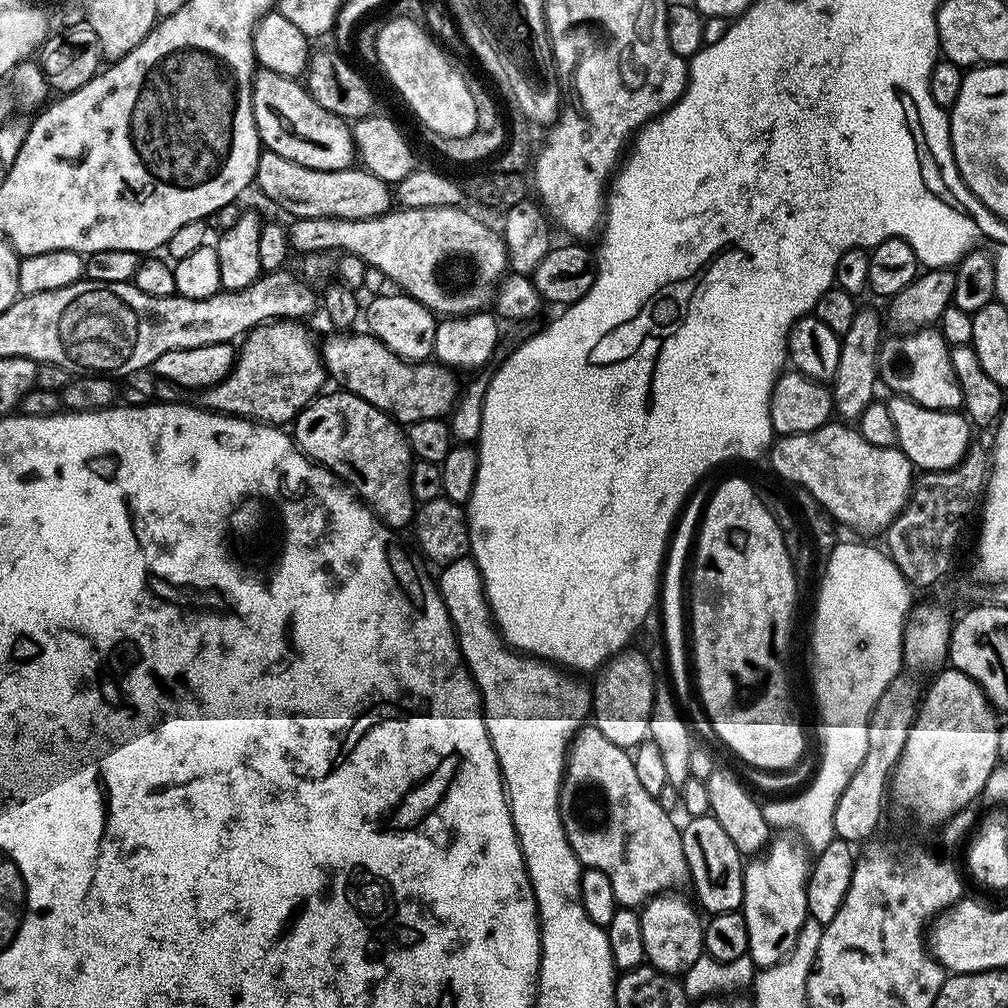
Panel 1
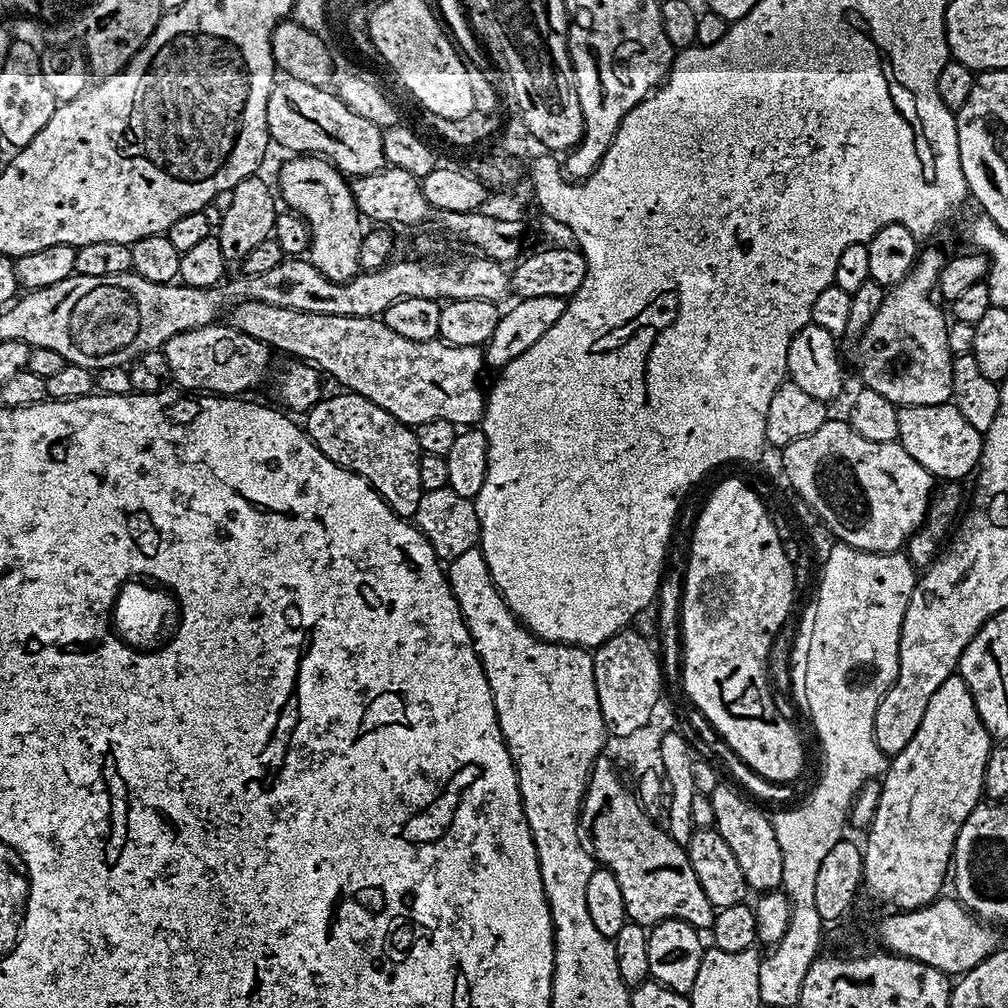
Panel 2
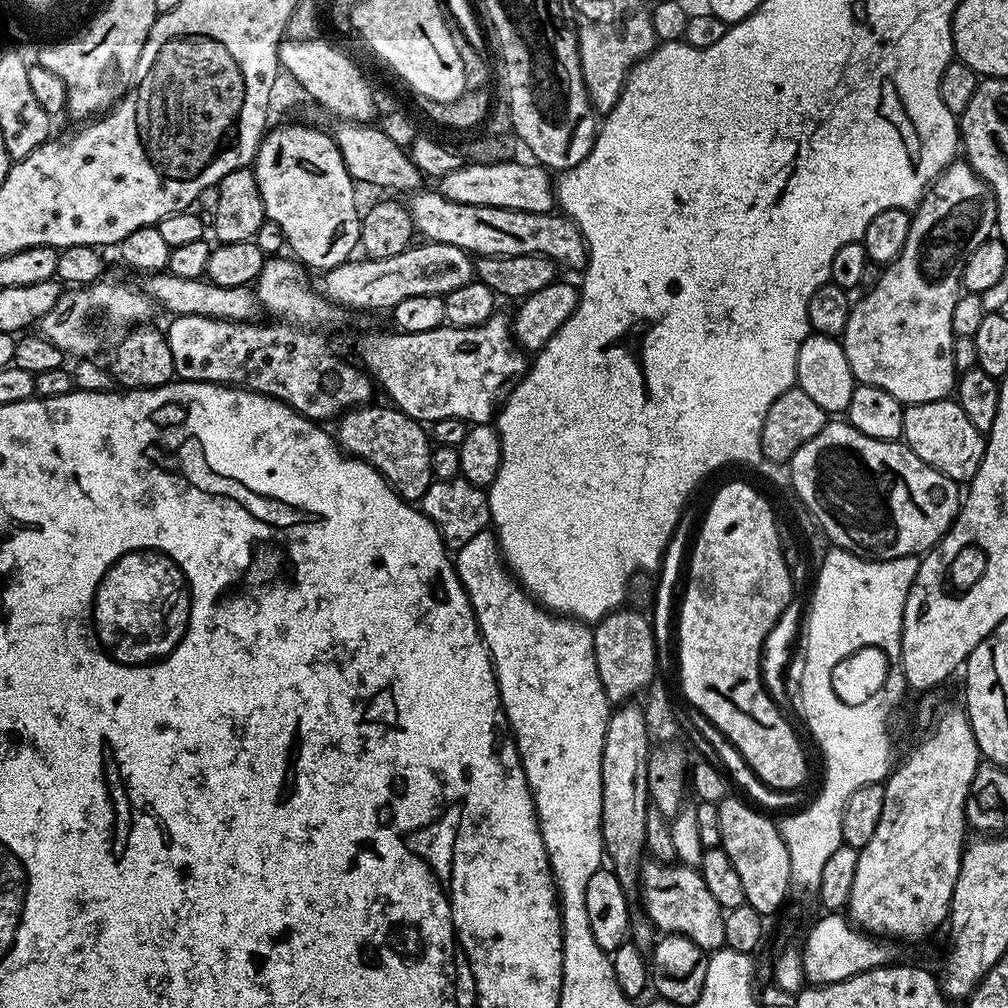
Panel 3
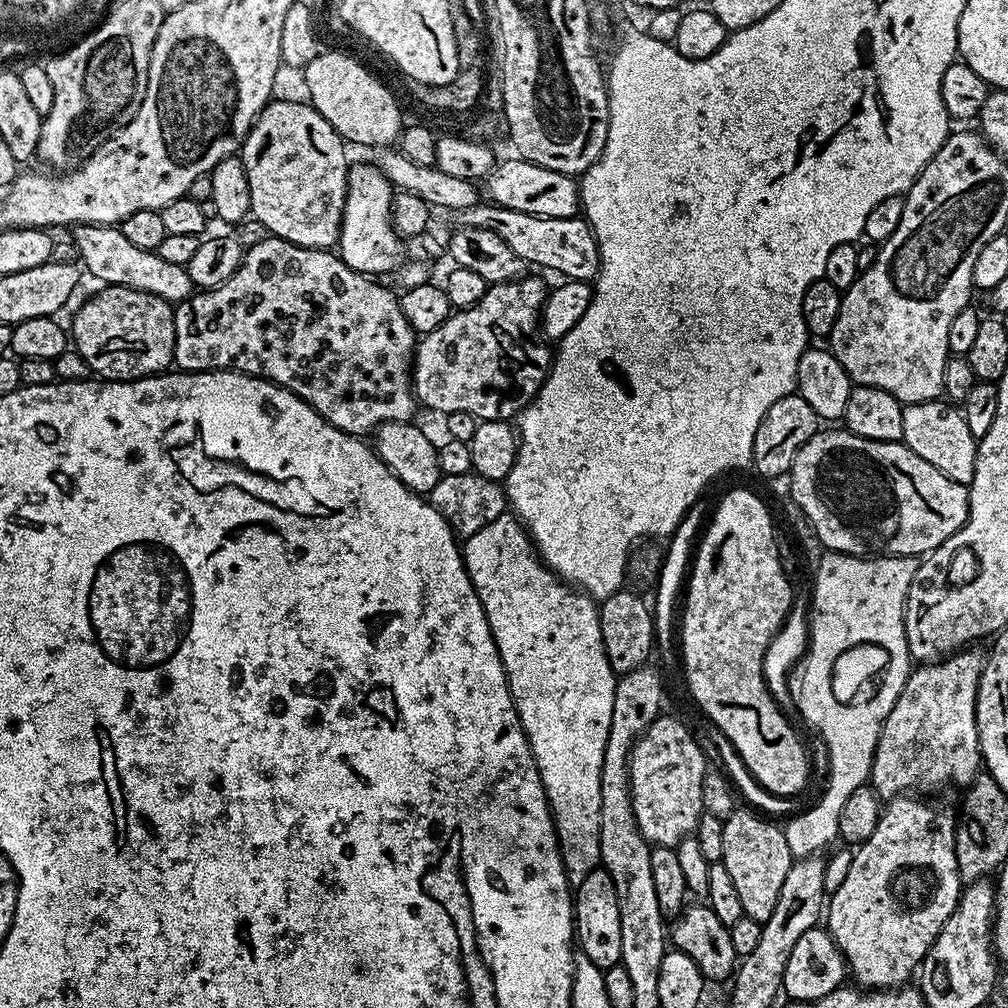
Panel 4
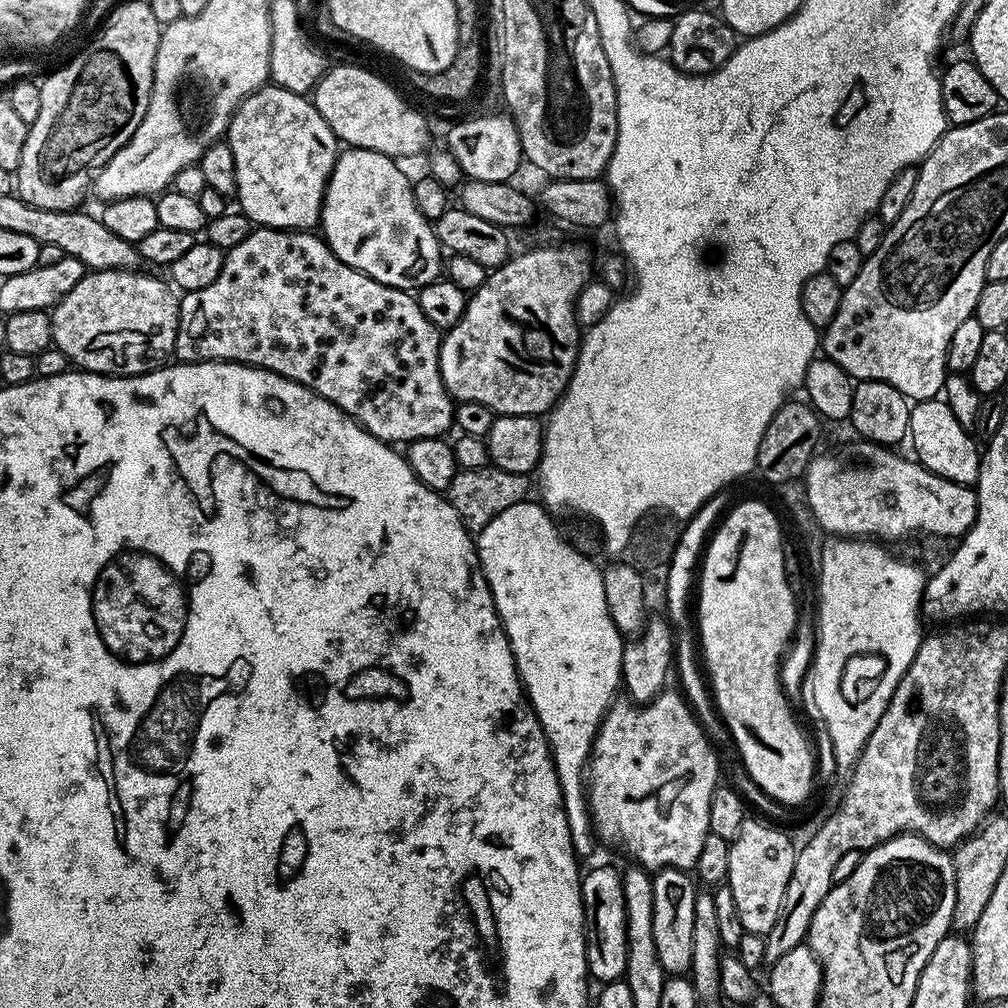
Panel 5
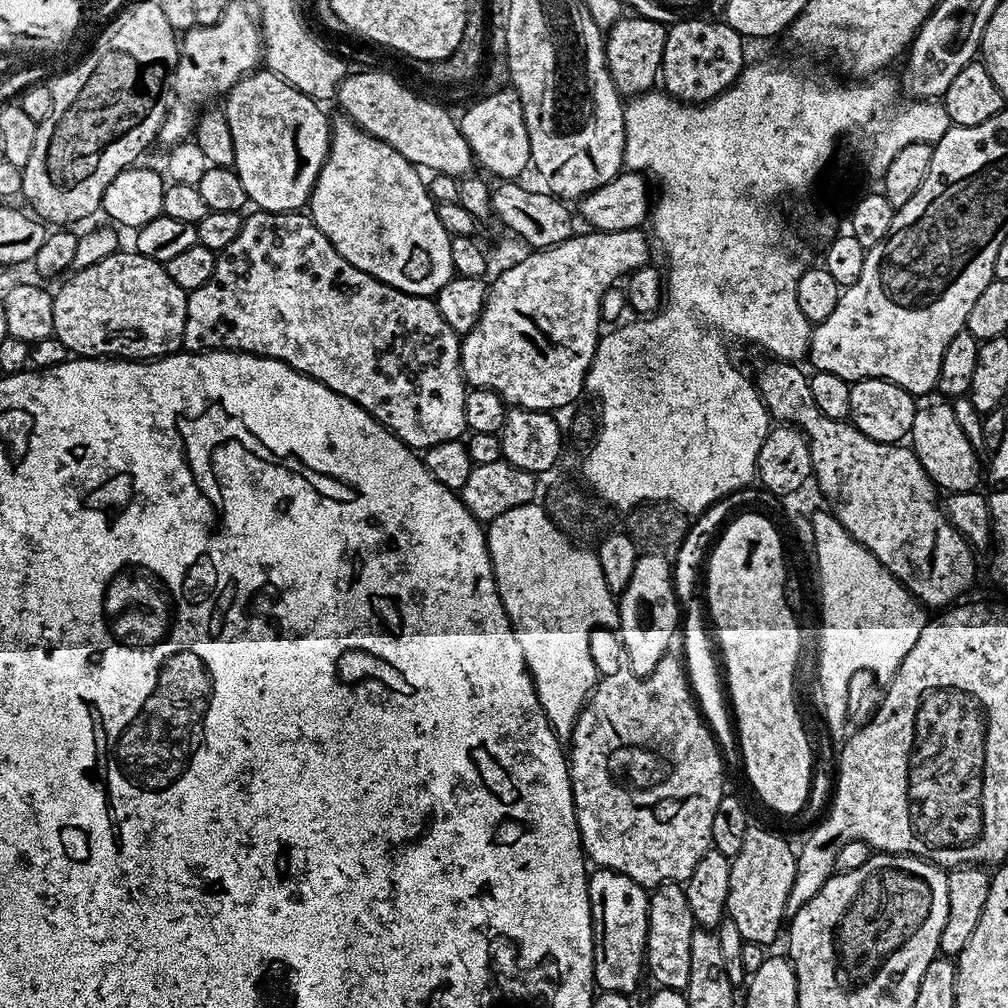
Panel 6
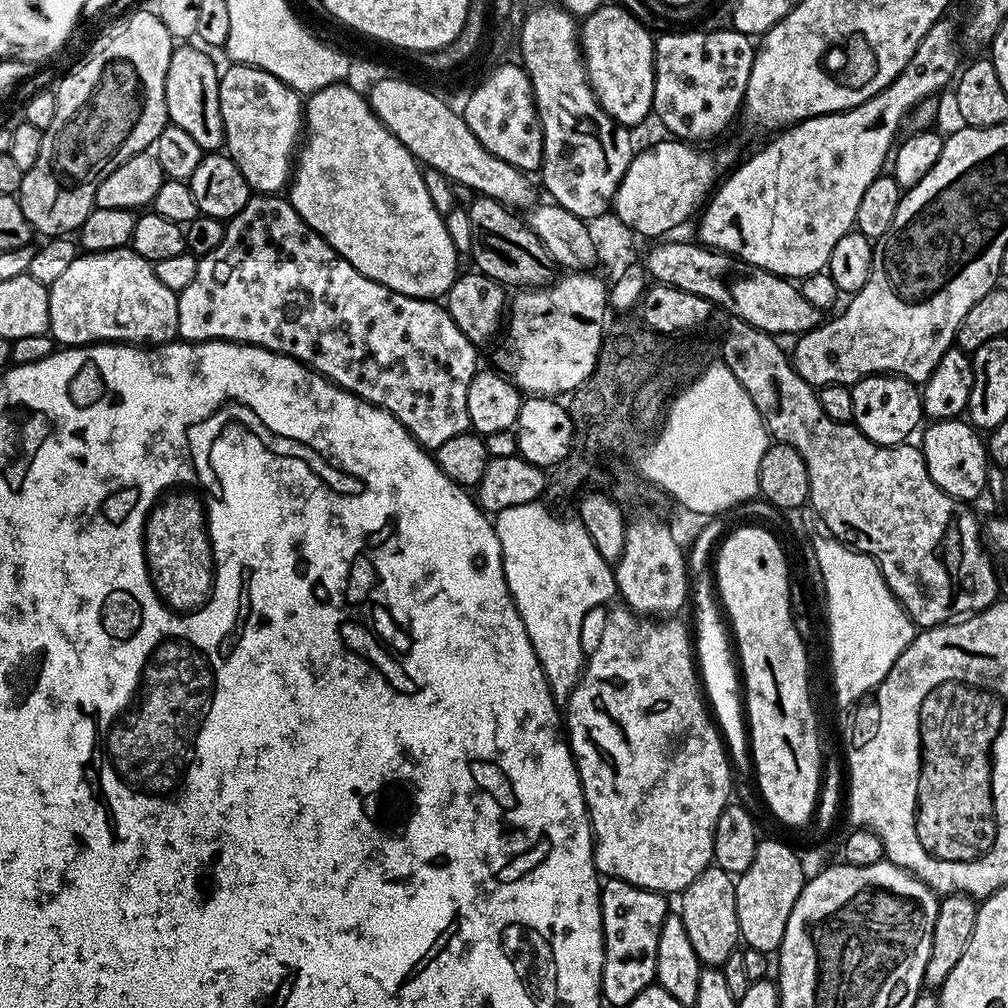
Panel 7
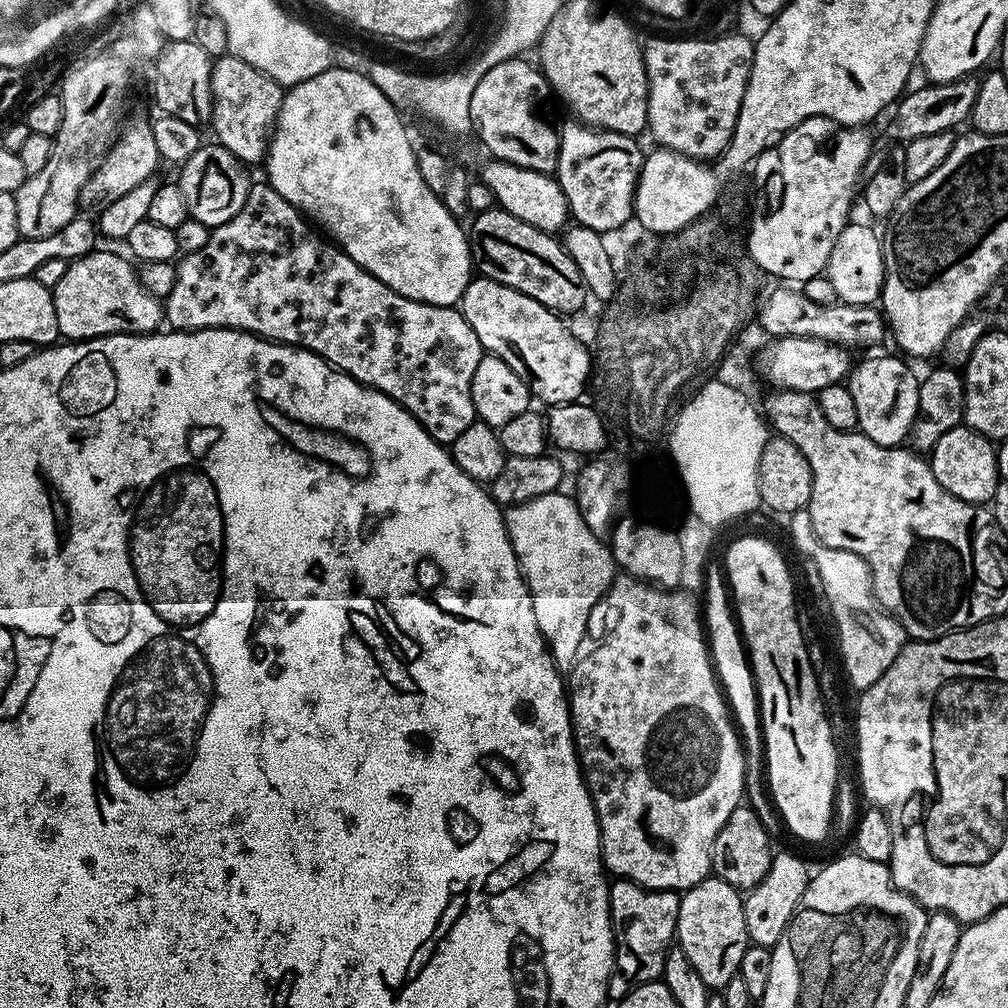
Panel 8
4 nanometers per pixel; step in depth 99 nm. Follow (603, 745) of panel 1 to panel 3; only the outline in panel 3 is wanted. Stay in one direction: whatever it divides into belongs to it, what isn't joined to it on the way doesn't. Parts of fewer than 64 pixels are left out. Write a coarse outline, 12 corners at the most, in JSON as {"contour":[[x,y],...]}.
{"contour":[[645,863],[638,898],[657,933],[724,947],[725,909],[697,869]]}

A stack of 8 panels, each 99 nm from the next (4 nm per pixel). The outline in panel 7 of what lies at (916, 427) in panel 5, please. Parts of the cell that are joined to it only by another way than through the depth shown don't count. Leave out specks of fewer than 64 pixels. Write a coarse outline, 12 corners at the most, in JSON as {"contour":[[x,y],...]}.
{"contour":[[967,422],[929,434],[932,476],[951,496],[989,495],[988,437]]}

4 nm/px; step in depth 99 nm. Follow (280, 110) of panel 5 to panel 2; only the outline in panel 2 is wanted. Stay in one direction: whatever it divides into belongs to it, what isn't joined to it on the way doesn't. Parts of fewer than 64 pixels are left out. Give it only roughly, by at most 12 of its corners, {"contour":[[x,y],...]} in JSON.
{"contour":[[317,155],[280,168],[283,207],[308,223],[326,278],[361,271],[349,181]]}

